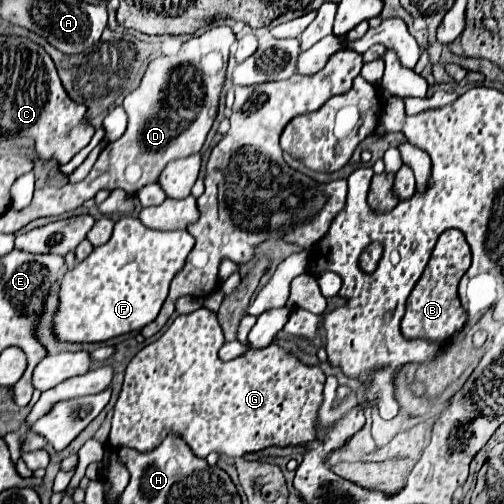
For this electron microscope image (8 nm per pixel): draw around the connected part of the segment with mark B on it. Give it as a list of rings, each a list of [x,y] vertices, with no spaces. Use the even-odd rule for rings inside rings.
[[[447,230],[439,236],[431,260],[407,298],[407,310],[401,320],[401,332],[405,338],[427,338],[435,342],[447,342],[455,332],[465,326],[465,310],[459,304],[457,284],[471,264],[471,250],[459,230]]]

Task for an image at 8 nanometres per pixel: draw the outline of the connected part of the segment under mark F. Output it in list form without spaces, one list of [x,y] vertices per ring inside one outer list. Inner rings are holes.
[[[137,218],[117,220],[111,240],[95,248],[59,280],[59,306],[53,318],[57,342],[97,344],[153,322],[167,298],[171,278],[183,268],[193,244],[195,240],[187,230],[159,232],[147,230]]]

